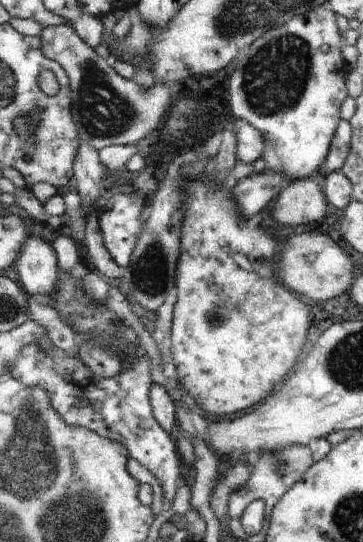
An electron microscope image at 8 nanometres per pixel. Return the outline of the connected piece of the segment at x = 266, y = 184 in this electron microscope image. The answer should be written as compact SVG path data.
M265 169L262 173L253 173L248 177L232 182L229 189L237 199L239 212L250 219L256 213L266 209L266 205L276 197L287 182L282 174Z

